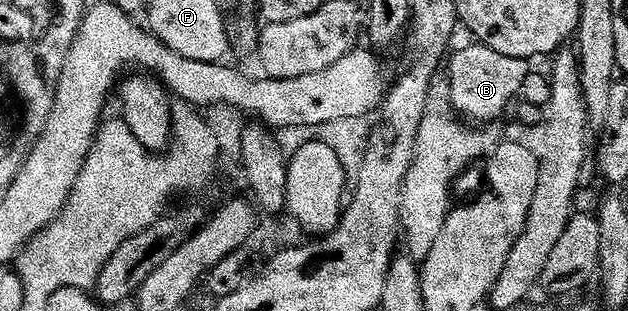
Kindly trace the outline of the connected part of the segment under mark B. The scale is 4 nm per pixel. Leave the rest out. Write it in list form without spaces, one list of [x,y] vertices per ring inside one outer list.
[[[480,42],[473,44],[450,57],[451,100],[458,115],[467,116],[465,118],[470,121],[487,122],[497,119],[510,103],[510,106],[514,103],[513,98],[522,93],[524,82],[533,68],[530,61],[499,54]]]

